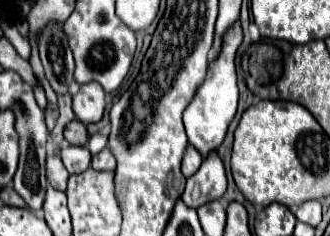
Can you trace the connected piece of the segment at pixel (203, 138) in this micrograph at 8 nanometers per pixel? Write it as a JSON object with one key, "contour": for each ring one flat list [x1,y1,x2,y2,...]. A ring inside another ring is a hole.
{"contour":[[235,21,223,35,221,51,215,59,209,59,209,69,205,81,197,87,195,97,183,111,183,123,189,137,189,143,199,147,199,153,205,157,207,151,217,149,227,133,227,127,237,111,237,73,235,73,235,53,243,41,241,21]]}

